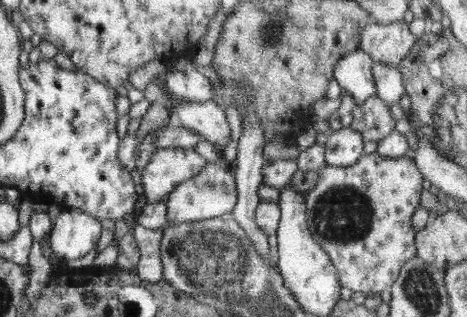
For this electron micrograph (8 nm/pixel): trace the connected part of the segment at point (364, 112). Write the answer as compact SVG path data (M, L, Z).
M343 91L341 101L340 107L333 112L329 119L329 124L333 130L355 129L364 134L365 141L371 142L379 142L395 130L395 118L389 110L389 105L379 95L368 99L365 103L359 103L353 95Z

